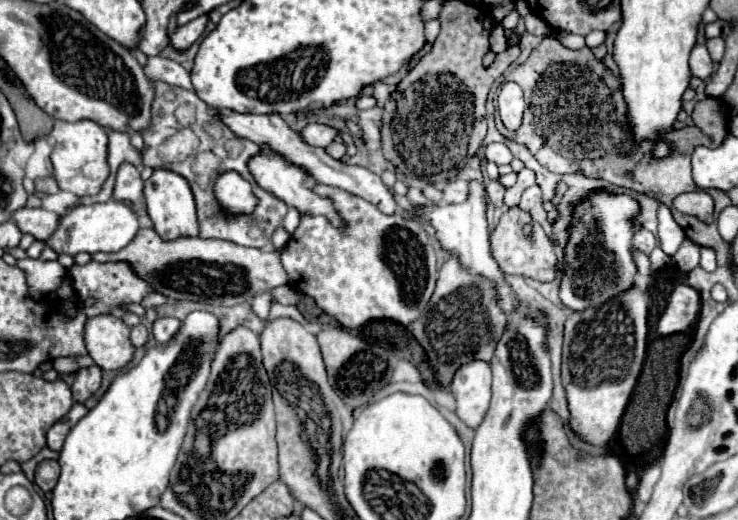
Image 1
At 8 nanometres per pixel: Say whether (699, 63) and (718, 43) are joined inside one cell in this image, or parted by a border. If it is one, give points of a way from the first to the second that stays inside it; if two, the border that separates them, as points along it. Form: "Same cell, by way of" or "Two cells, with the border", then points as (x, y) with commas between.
Two cells, with the border (705, 44), (706, 48), (708, 49), (710, 58), (712, 59), (712, 62), (715, 63), (716, 66)

